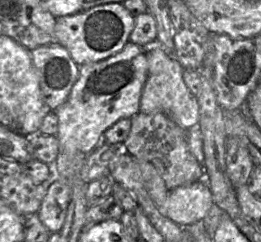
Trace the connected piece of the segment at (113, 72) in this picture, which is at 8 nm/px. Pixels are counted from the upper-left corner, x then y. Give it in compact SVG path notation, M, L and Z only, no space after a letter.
M128 41L124 48L109 58L79 67L78 79L63 104L56 110L59 151L64 154L90 153L102 142L104 132L120 119L132 118L139 111L140 98L148 75L146 49Z

